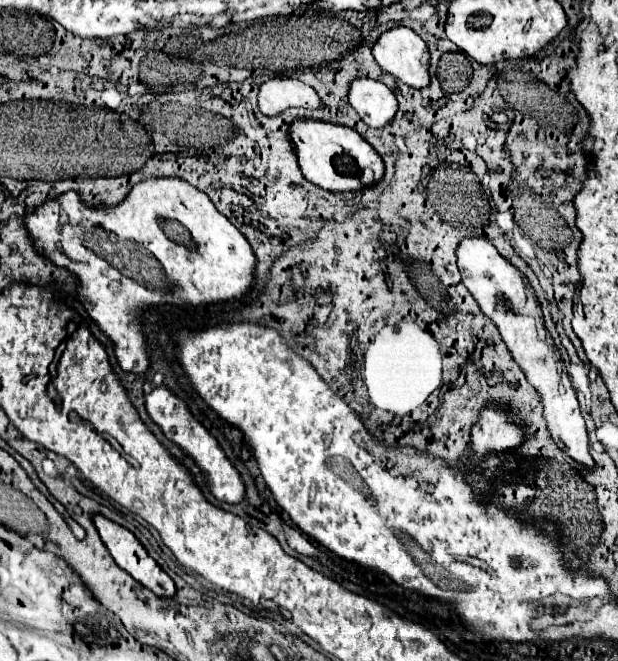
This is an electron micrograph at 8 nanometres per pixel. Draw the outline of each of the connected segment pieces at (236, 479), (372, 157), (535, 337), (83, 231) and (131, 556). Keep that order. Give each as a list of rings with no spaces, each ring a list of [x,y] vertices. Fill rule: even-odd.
[[[158,387],[158,389],[154,389],[152,393],[148,393],[144,397],[144,405],[146,405],[146,411],[148,411],[150,419],[162,429],[162,433],[172,443],[176,443],[184,451],[184,455],[188,455],[200,467],[200,471],[204,473],[204,479],[206,479],[206,485],[208,485],[210,493],[218,501],[240,503],[244,499],[244,483],[242,483],[240,473],[226,459],[226,455],[220,449],[218,441],[192,417],[192,413],[184,405],[184,401],[180,401],[176,395],[172,395],[166,387]]]
[[[300,119],[290,125],[288,137],[292,141],[302,175],[326,191],[360,191],[378,181],[384,173],[384,163],[376,149],[372,149],[372,145],[366,143],[350,127],[314,119]]]
[[[464,237],[458,243],[456,257],[458,257],[458,269],[462,273],[464,285],[478,301],[482,313],[496,323],[502,335],[502,341],[508,345],[514,361],[518,361],[530,385],[540,393],[542,403],[544,403],[544,419],[548,423],[548,431],[554,443],[574,461],[594,471],[596,461],[592,459],[590,449],[588,449],[588,431],[580,415],[576,391],[570,383],[564,359],[558,347],[554,345],[550,333],[544,327],[540,301],[532,285],[528,283],[526,275],[520,273],[508,259],[504,259],[498,253],[498,249],[484,237]]]
[[[158,177],[136,183],[120,205],[86,205],[76,191],[66,191],[54,199],[46,199],[32,213],[26,215],[26,231],[36,253],[56,267],[64,267],[78,279],[76,301],[84,305],[88,317],[98,323],[114,345],[114,355],[122,371],[142,373],[148,367],[146,341],[140,329],[140,313],[148,305],[206,305],[220,299],[242,297],[254,281],[256,257],[246,237],[214,207],[210,197],[180,177]],[[158,219],[180,221],[192,237],[192,247],[170,241]],[[110,281],[120,283],[118,293],[108,293]]]
[[[94,515],[92,521],[102,543],[108,547],[120,569],[130,573],[138,583],[160,597],[172,597],[176,593],[174,581],[158,567],[158,563],[148,555],[142,543],[128,529],[106,519],[104,515]]]

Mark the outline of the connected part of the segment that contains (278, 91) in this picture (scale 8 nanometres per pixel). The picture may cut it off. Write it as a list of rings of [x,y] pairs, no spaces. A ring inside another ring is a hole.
[[[276,77],[262,83],[258,99],[260,99],[260,111],[264,115],[278,115],[288,107],[308,107],[308,109],[322,107],[312,87],[290,77]]]

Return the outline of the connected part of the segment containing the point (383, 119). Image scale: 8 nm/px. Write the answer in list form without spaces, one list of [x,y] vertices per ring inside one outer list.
[[[368,77],[354,79],[350,83],[348,103],[366,125],[376,129],[388,125],[398,111],[398,101],[394,93],[382,81],[374,81]]]

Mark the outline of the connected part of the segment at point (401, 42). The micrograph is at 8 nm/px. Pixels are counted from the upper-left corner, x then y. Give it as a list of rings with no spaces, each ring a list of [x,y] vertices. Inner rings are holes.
[[[394,27],[382,33],[372,45],[372,55],[386,73],[410,87],[420,89],[430,83],[428,47],[408,27]]]

